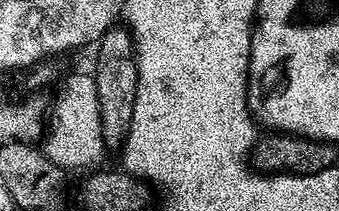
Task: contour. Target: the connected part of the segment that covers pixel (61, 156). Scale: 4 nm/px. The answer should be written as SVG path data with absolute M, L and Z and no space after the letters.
M91 74L72 75L65 81L64 88L52 107L52 123L50 119L42 150L50 161L65 169L84 167L87 163L96 163L103 157L106 144L102 137L96 81Z

